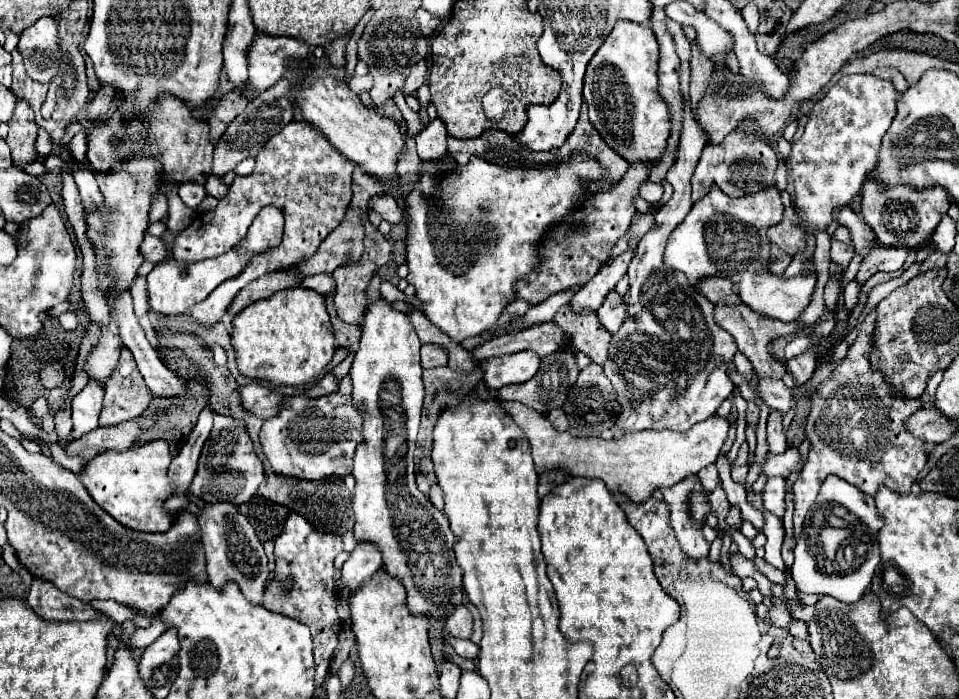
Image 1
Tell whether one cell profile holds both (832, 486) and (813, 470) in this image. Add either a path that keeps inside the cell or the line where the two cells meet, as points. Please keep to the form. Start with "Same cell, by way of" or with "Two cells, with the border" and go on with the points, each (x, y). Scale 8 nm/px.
Two cells, with the border (796, 542), (801, 536), (806, 514), (810, 506), (815, 503), (822, 482), (828, 476), (838, 476), (838, 478), (856, 486), (858, 490), (875, 497)

